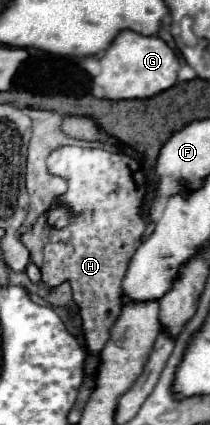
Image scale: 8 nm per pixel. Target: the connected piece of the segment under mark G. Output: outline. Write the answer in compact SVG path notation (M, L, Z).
M123 30L103 54L99 64L101 74L95 78L95 84L99 84L111 100L151 98L153 94L177 84L179 58L159 36L143 36L133 30Z

